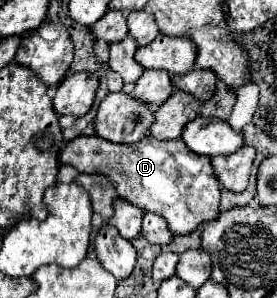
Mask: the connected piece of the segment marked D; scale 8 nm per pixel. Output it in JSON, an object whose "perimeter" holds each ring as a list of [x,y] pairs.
{"perimeter":[[[81,135],[69,141],[65,149],[61,149],[59,159],[61,163],[73,165],[79,173],[101,173],[79,175],[75,181],[89,191],[93,211],[101,213],[105,221],[113,217],[113,199],[117,199],[117,195],[145,211],[165,217],[173,235],[187,235],[195,231],[201,223],[211,221],[219,215],[221,191],[211,167],[211,157],[189,151],[183,139],[159,141],[153,137],[145,137],[133,145],[117,145],[97,135]]]}

